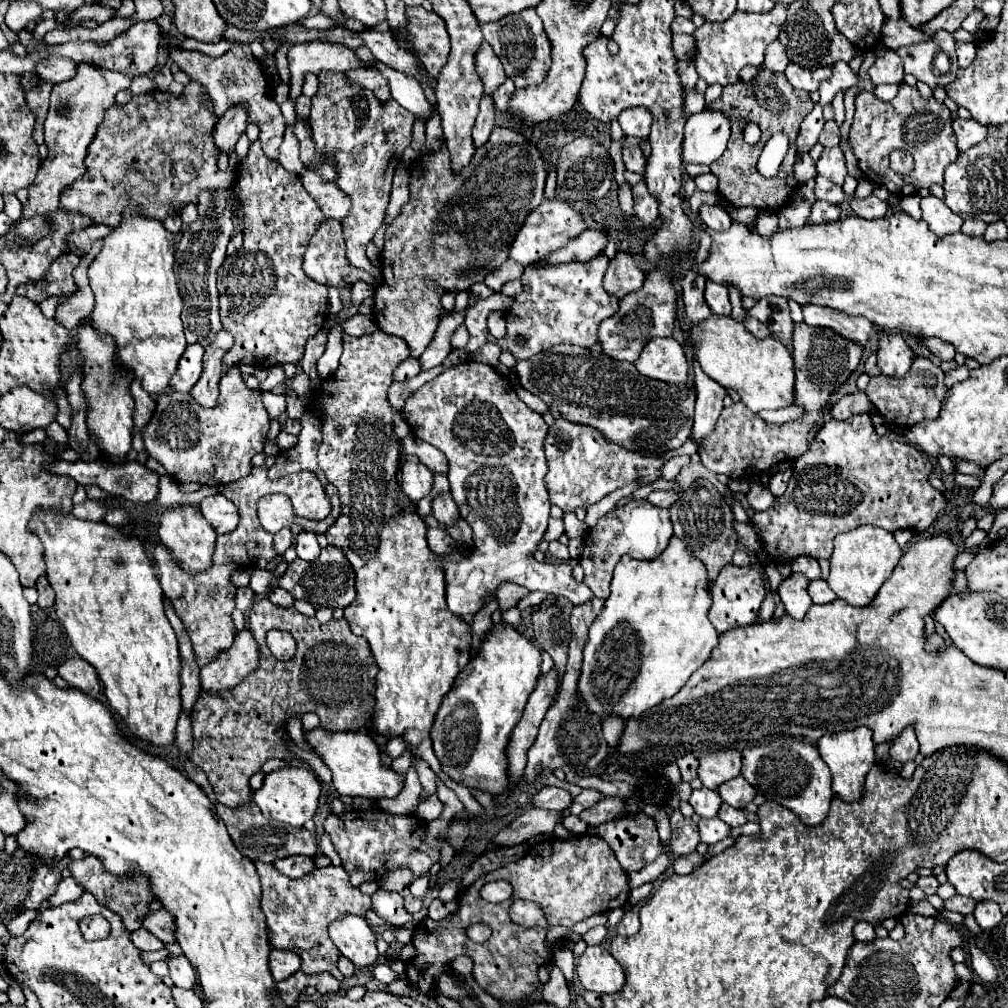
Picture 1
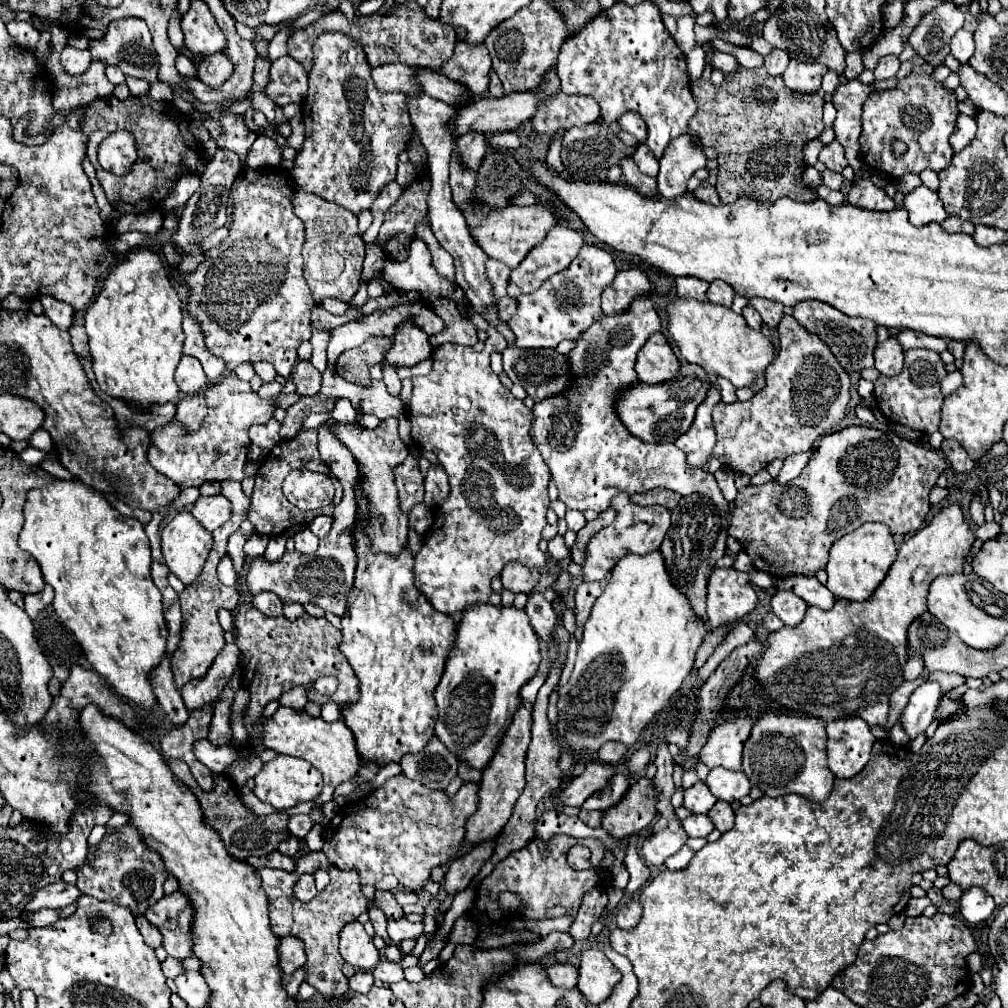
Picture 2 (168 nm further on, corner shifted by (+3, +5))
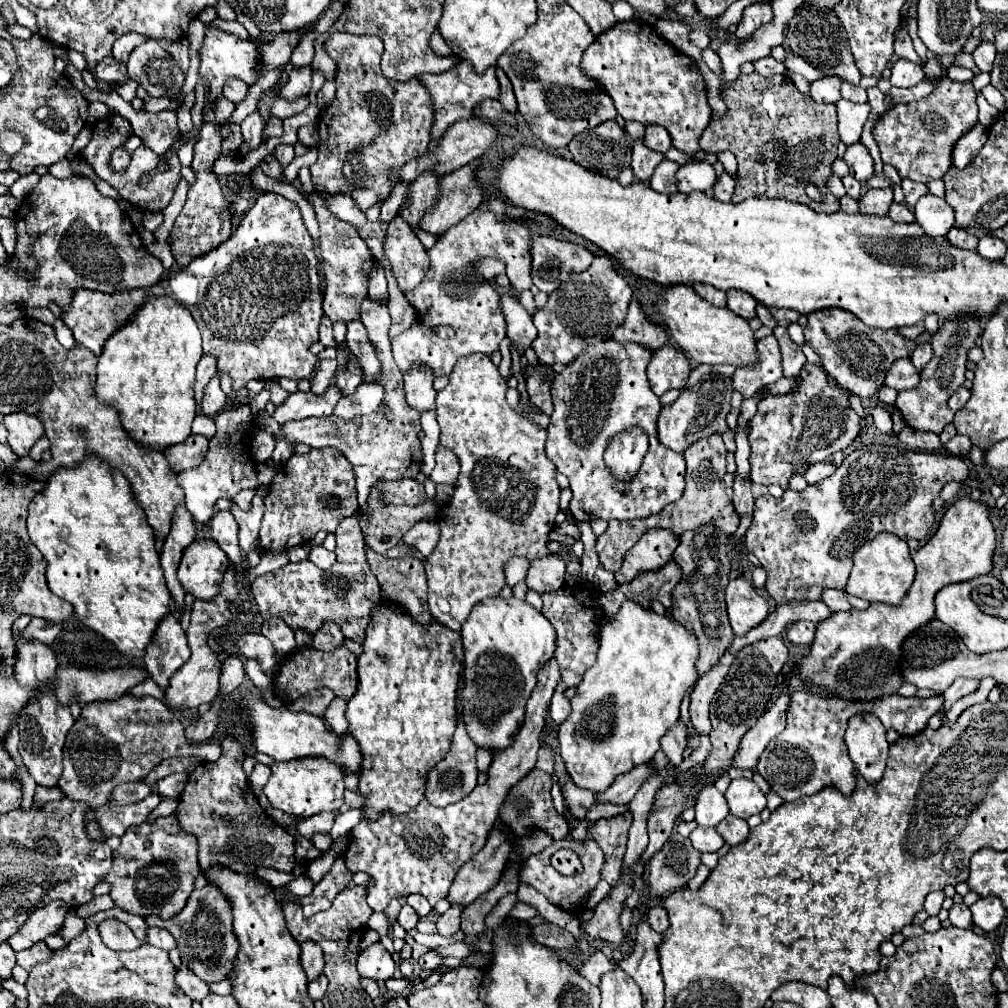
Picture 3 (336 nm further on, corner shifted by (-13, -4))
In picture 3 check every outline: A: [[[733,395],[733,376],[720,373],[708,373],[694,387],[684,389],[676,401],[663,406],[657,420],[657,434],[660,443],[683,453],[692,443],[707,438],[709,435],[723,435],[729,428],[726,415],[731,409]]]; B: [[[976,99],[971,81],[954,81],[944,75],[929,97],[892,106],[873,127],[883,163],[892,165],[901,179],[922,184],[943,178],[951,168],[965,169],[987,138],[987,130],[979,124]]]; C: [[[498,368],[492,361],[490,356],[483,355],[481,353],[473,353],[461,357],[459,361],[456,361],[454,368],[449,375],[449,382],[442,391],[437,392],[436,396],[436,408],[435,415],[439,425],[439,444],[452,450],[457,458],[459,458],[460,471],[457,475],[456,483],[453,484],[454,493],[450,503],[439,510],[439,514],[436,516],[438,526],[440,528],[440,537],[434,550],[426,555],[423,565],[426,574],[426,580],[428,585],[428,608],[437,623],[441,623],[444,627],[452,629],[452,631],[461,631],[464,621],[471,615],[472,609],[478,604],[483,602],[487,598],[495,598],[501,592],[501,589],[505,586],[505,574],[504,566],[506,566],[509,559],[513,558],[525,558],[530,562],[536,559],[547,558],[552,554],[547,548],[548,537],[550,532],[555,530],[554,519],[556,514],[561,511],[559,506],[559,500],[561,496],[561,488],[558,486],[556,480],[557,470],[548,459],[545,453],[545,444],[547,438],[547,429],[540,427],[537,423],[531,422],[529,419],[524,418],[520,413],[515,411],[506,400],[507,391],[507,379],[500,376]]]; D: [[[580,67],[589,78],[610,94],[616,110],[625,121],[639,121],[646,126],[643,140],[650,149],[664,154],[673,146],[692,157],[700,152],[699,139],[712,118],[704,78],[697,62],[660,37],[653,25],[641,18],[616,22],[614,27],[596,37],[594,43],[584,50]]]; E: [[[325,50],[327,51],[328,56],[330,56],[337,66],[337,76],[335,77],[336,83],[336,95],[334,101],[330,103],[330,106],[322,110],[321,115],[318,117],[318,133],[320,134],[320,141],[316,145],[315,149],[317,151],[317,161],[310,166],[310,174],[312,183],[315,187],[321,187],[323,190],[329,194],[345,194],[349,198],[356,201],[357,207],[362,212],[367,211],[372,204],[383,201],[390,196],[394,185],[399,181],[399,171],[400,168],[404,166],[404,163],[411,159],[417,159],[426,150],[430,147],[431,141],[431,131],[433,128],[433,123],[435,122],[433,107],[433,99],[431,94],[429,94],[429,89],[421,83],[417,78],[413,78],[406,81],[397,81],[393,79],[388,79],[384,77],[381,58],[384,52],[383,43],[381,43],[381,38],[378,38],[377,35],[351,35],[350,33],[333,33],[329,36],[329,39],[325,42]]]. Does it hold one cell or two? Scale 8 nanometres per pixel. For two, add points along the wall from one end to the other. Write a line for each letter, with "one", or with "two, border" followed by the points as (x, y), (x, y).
A: one
B: two, border (978, 124), (968, 130), (951, 148), (952, 167)
C: one
D: two, border (646, 126), (649, 123), (663, 126), (667, 130), (673, 145)
E: one

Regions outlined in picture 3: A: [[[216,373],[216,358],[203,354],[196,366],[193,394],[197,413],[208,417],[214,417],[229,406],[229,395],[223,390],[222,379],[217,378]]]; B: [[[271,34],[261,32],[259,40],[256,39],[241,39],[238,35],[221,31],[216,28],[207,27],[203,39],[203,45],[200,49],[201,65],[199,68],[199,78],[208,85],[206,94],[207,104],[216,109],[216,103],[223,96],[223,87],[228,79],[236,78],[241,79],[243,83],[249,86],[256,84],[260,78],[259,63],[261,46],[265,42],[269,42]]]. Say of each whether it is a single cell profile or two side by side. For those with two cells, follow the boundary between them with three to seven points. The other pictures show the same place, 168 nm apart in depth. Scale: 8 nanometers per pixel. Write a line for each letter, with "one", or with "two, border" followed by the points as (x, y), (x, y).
A: two, border (215, 376), (203, 388), (203, 394), (200, 398), (201, 411)
B: one

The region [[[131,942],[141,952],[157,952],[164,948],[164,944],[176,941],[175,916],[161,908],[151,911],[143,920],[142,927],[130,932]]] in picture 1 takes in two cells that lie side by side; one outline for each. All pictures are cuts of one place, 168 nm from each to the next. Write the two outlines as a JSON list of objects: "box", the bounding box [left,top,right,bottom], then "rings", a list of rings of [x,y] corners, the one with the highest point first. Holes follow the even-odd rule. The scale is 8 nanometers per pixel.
[{"box":[143,908,176,944],"rings":[[[161,908],[158,911],[151,911],[143,920],[143,927],[153,933],[163,944],[176,941],[175,916],[171,912]]]},{"box":[130,926,164,952],"rings":[[[143,926],[136,929],[136,931],[130,932],[130,938],[133,945],[138,947],[141,952],[157,952],[164,948],[163,942]]]}]

